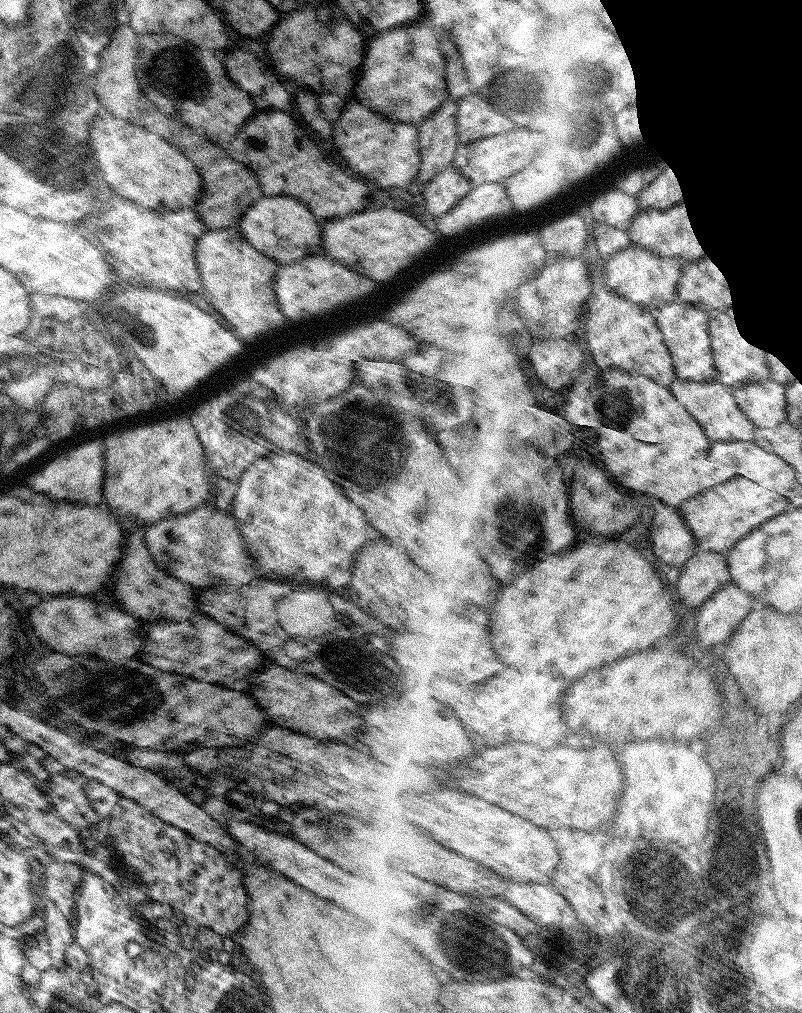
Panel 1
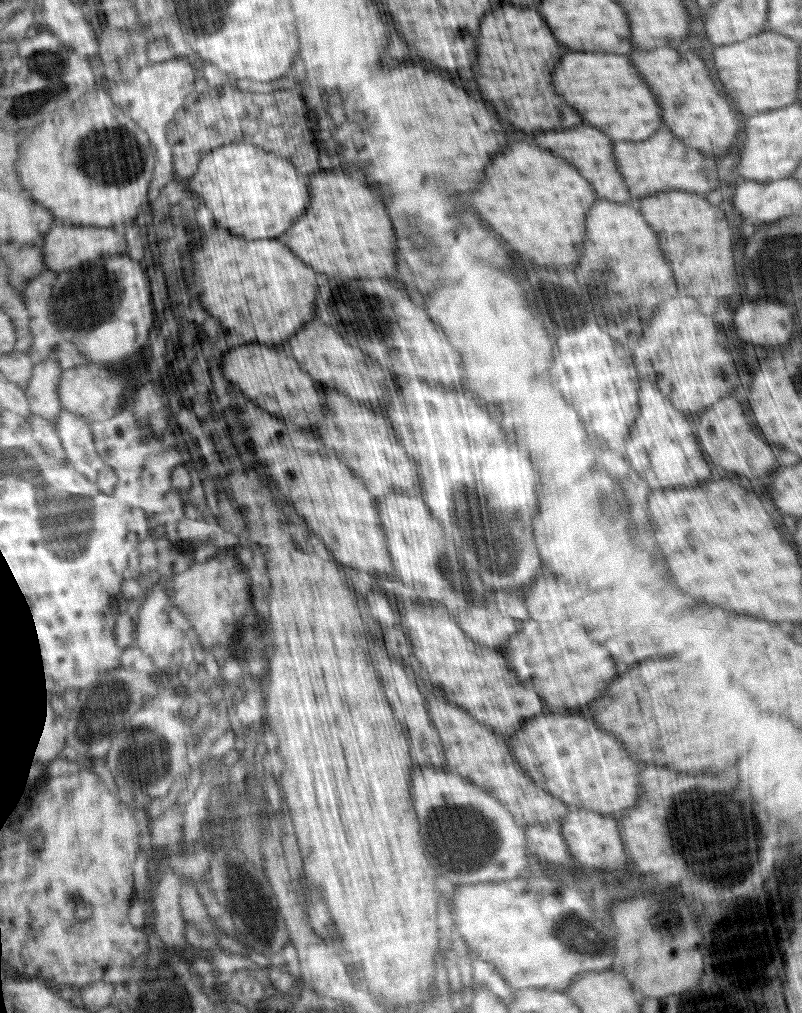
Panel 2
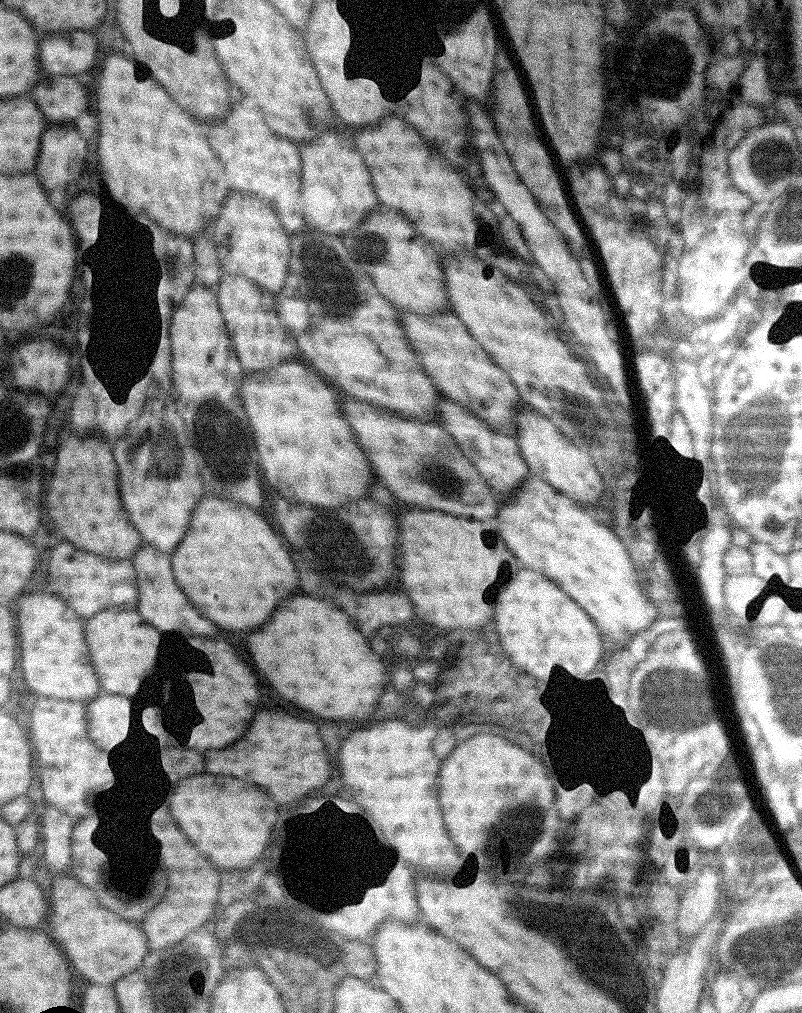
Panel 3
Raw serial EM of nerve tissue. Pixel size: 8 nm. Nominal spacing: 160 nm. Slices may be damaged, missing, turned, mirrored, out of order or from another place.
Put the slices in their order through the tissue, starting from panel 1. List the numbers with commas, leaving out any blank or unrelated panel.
1, 3, 2

